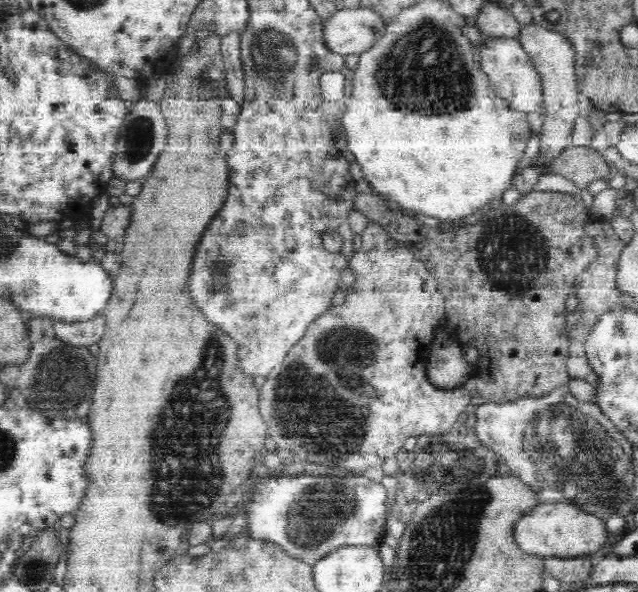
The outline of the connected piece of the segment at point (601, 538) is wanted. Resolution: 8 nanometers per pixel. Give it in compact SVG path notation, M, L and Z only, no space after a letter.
M544 502L518 521L515 540L528 553L548 557L573 558L594 554L610 541L606 518L588 513L566 502Z

